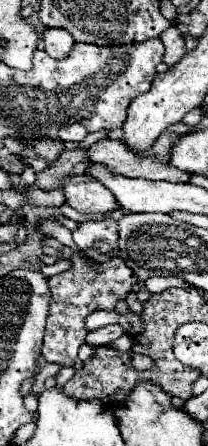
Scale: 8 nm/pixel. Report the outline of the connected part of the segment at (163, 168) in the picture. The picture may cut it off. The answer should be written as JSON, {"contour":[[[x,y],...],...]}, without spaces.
{"contour":[[[98,140],[86,150],[88,168],[94,164],[106,164],[112,172],[118,172],[126,178],[142,176],[146,180],[168,180],[168,182],[188,182],[186,172],[172,168],[168,162],[158,162],[154,158],[136,156],[122,140]]]}

